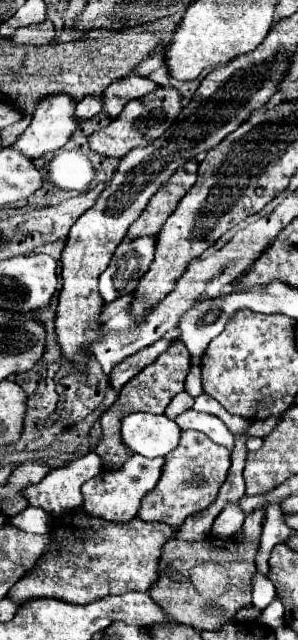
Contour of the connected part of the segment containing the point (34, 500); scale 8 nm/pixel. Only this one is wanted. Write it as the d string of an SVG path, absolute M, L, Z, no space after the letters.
M88 452L64 468L54 468L50 474L28 488L22 490L30 506L42 508L48 514L62 516L68 510L82 506L80 486L100 472L102 458L96 452Z

